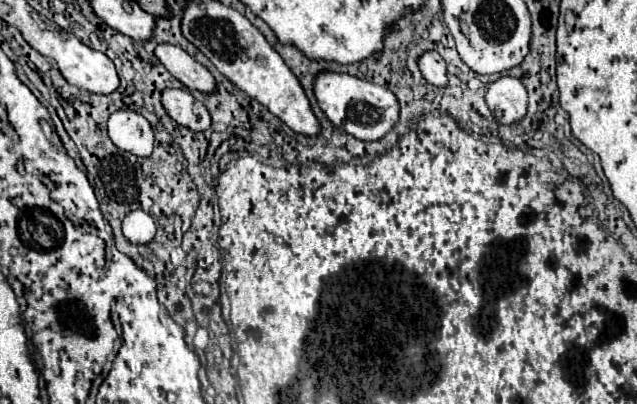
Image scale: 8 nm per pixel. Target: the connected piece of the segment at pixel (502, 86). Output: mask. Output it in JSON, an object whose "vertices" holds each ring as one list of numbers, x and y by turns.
{"vertices":[[501,76,499,80,491,82,487,86,485,102,491,112,501,112,497,114,499,124,519,122,527,114,527,90,513,76]]}

